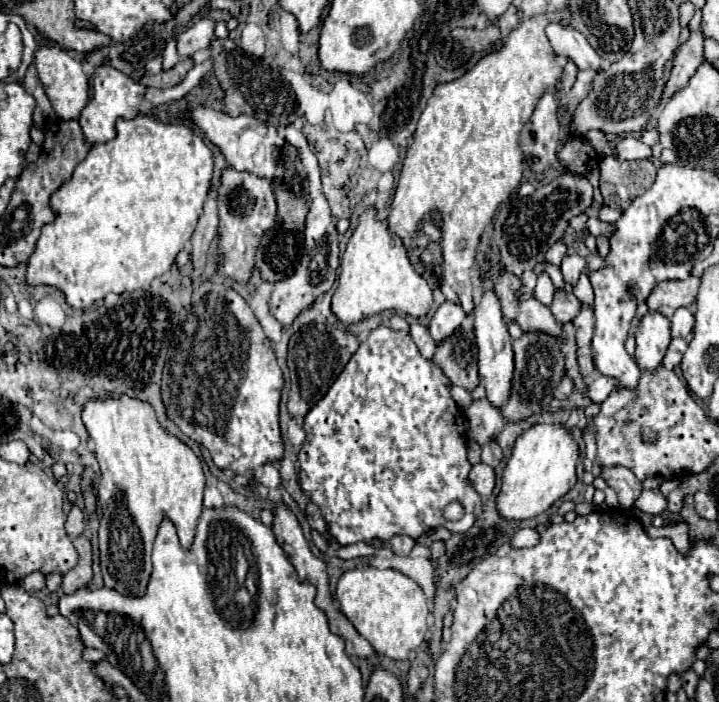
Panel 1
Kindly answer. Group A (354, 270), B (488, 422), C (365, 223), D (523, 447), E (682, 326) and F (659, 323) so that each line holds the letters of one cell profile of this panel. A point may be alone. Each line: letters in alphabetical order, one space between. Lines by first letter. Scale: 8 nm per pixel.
A C
B
D
E
F

